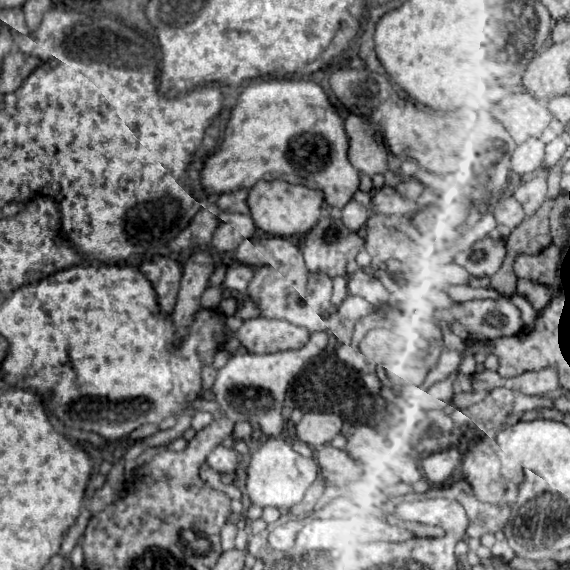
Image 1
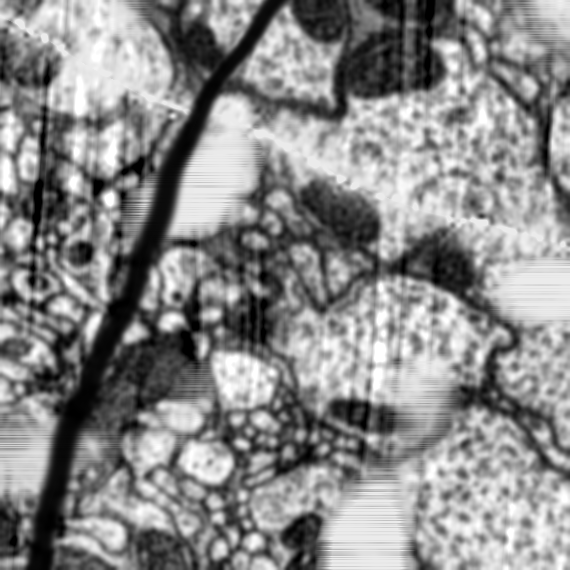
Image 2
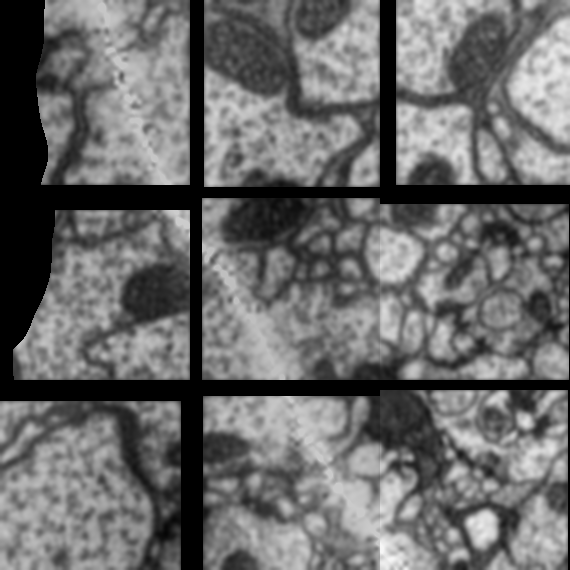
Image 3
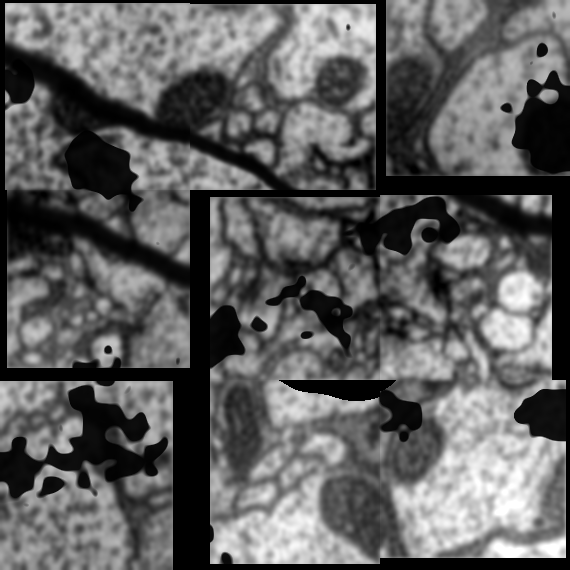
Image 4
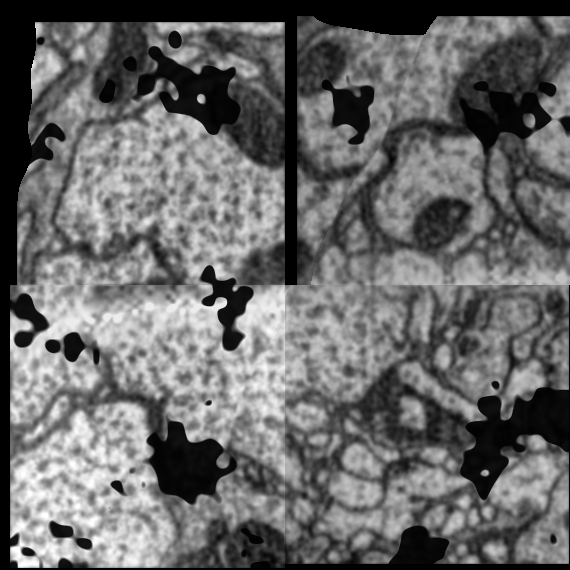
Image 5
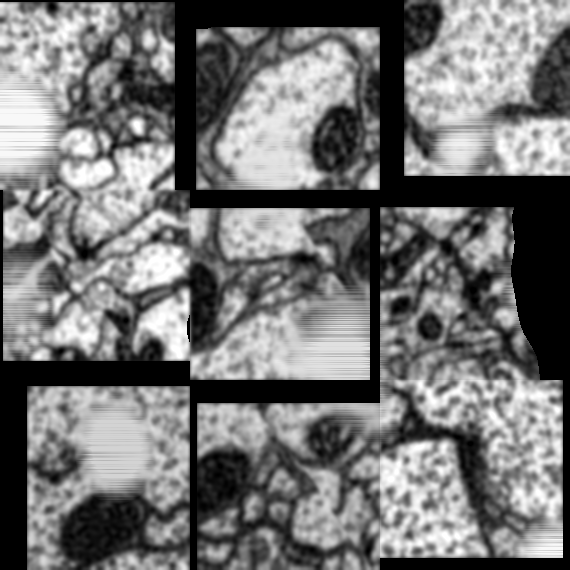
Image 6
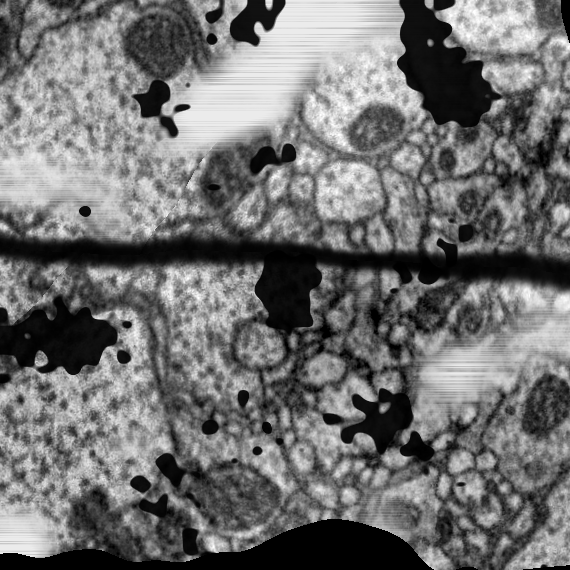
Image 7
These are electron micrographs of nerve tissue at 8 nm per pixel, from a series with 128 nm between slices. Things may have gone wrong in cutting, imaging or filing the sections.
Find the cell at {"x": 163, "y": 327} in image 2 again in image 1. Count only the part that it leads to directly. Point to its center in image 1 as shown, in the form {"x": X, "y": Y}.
{"x": 252, "y": 388}

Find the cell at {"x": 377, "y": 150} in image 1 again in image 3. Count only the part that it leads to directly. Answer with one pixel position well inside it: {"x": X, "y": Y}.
{"x": 489, "y": 158}

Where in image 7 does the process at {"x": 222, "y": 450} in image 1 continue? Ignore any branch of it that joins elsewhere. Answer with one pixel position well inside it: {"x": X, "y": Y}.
{"x": 302, "y": 456}

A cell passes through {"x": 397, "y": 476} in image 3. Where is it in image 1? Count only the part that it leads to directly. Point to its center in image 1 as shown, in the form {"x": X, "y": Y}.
{"x": 339, "y": 469}

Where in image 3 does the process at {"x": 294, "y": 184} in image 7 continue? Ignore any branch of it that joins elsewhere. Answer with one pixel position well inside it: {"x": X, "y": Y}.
{"x": 348, "y": 242}

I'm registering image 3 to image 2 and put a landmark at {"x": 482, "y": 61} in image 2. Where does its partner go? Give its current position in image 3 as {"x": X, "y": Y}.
{"x": 140, "y": 37}

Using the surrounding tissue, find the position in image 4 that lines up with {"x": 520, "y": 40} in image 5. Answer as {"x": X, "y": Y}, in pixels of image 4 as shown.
{"x": 426, "y": 45}

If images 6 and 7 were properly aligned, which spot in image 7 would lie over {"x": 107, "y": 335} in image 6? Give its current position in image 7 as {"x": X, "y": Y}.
{"x": 529, "y": 378}

